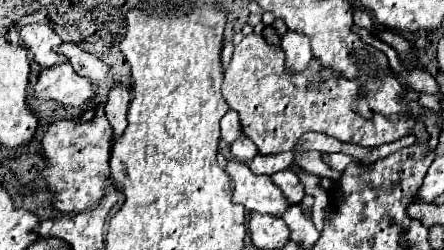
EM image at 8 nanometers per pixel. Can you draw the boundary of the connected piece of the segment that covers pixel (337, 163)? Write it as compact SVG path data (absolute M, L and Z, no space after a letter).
M332 153L332 155L330 155L330 161L328 161L328 165L330 165L332 169L338 169L338 171L344 171L350 163L360 165L358 159L352 159L350 155L344 155L344 153Z

